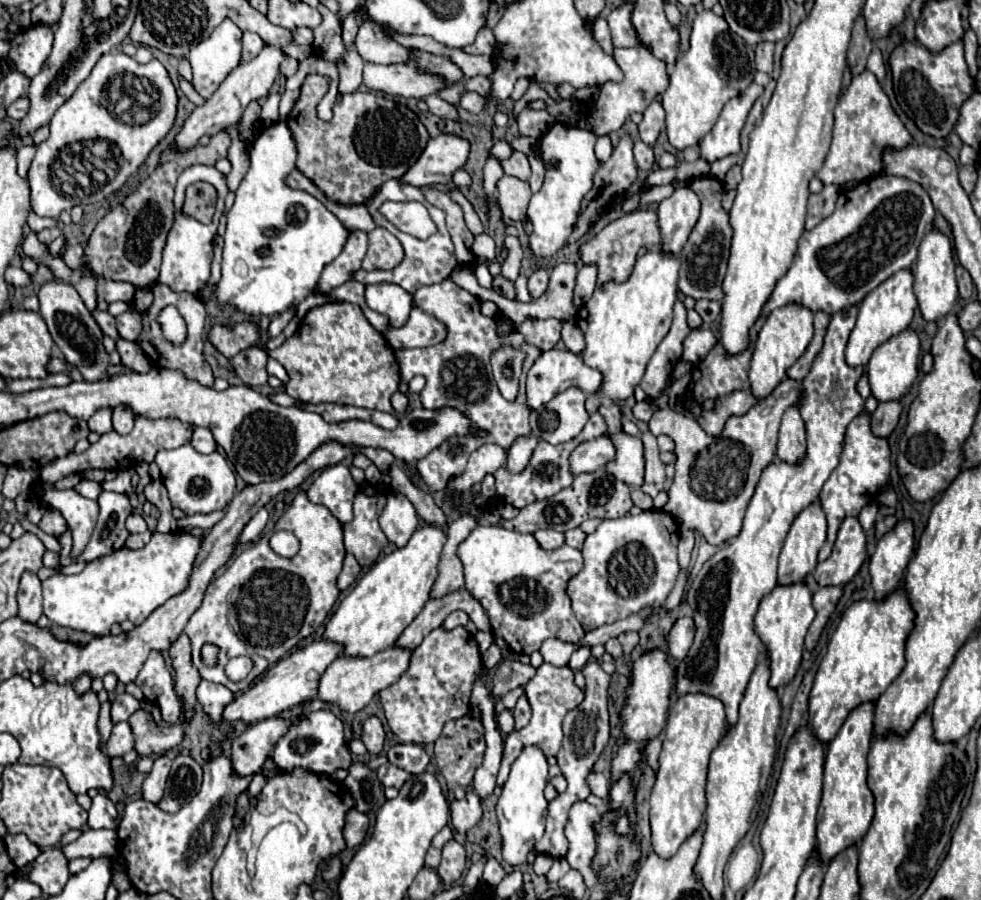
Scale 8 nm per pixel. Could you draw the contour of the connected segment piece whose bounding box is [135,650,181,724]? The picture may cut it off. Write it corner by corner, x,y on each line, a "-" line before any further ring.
153,650
147,656
145,666
141,668
139,676
135,678
135,684
143,690
145,698
161,708
163,720
167,724
175,724
181,714
181,704
175,694
173,676
165,666
163,654
159,650

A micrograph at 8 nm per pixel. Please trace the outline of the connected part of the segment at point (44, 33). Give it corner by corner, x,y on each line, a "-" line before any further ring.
48,24
33,25
33,28
21,30
11,40
11,54
9,58
15,64
15,70
23,72
25,76
33,78
41,72
45,60
52,50
54,32

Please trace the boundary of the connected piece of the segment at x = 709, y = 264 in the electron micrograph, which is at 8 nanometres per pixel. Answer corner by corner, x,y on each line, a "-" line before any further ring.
705,176
697,178
689,184
693,192
701,200
701,216
697,226
693,228
689,242
681,250
681,270
679,270
679,290
685,296
691,296
695,300
715,300
721,302
723,292
721,292
721,282
725,276
727,260
729,260
729,248
731,248
731,226
729,226
729,214
721,206
721,194
723,194
723,184
715,176

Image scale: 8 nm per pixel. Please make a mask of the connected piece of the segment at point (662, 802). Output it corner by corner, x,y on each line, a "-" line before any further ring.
703,692
679,696
671,708
659,756
657,782
651,792
651,836
653,850
659,856
673,856
683,840
703,824
709,756
725,732
725,722
725,706
721,700

